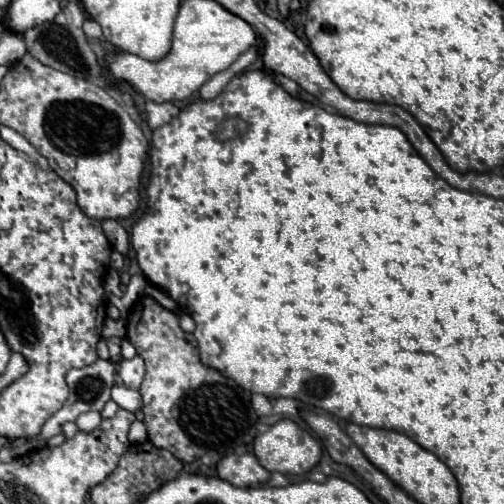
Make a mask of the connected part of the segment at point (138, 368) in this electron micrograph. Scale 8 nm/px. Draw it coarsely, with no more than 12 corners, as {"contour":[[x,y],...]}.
{"contour":[[141,355],[119,365],[125,387],[139,389],[145,377]]}

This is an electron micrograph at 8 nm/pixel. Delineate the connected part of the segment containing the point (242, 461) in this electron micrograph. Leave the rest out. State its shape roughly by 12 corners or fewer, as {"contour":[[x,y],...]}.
{"contour":[[227,455],[217,475],[235,487],[263,485],[271,473],[255,455]]}

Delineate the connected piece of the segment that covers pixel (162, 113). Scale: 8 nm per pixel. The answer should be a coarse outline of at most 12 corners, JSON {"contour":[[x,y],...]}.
{"contour":[[147,101],[147,123],[169,123],[179,109],[173,103]]}

